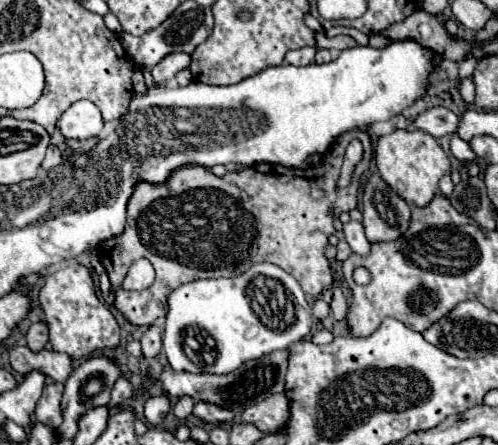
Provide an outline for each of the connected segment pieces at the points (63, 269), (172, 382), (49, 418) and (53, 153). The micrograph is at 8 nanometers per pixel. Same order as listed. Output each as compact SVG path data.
M73 262L51 268L45 278L45 286L39 292L39 302L49 326L49 340L53 350L67 352L72 359L79 360L119 344L119 324L109 308L95 296L93 280L85 266Z
M277 350L271 354L261 356L259 360L249 360L237 372L217 376L217 374L191 374L191 372L173 372L173 370L163 370L161 382L165 394L173 398L181 396L193 396L195 400L205 400L213 404L221 404L223 408L233 410L235 414L241 414L249 404L255 404L257 400L265 400L271 394L285 392L285 376L287 376L287 366L289 366L289 350Z
M49 382L43 388L43 396L35 406L35 418L51 428L59 428L63 422L63 408L61 408L61 398L63 398L63 384Z
M51 144L51 146L47 148L47 156L45 156L45 160L43 160L43 168L45 168L45 170L51 170L51 168L59 166L61 162L63 162L63 150Z

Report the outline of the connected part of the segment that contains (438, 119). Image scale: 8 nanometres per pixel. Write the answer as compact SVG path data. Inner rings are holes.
M435 106L435 108L429 108L423 114L419 114L413 124L419 130L439 138L439 136L453 134L457 130L457 122L459 122L459 116L455 116L451 110L447 110L443 106Z

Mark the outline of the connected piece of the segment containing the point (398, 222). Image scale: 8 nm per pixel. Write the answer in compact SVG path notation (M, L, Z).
M379 174L367 178L361 202L363 226L371 242L395 240L409 226L409 204Z

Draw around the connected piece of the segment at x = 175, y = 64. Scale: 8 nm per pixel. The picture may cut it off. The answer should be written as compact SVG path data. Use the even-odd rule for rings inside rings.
M175 52L175 54L169 54L169 56L165 56L159 64L155 64L153 66L153 80L157 82L157 84L163 84L163 82L167 82L167 80L171 80L179 70L183 70L183 68L189 68L189 54L185 54L185 52Z

